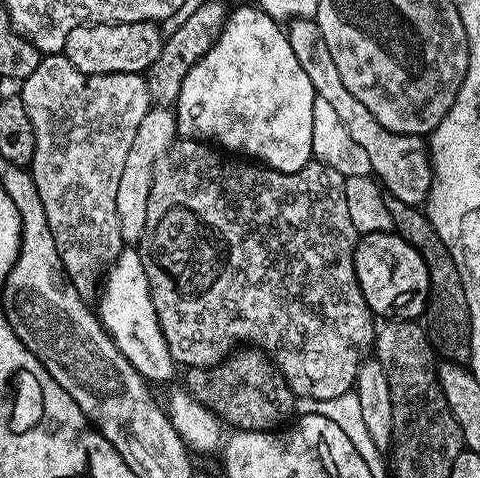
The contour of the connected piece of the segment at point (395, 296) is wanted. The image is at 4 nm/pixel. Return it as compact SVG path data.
M370 231L361 234L354 253L356 280L364 300L373 316L385 315L388 319L417 319L423 316L428 305L430 277L426 261L402 236L387 231Z

